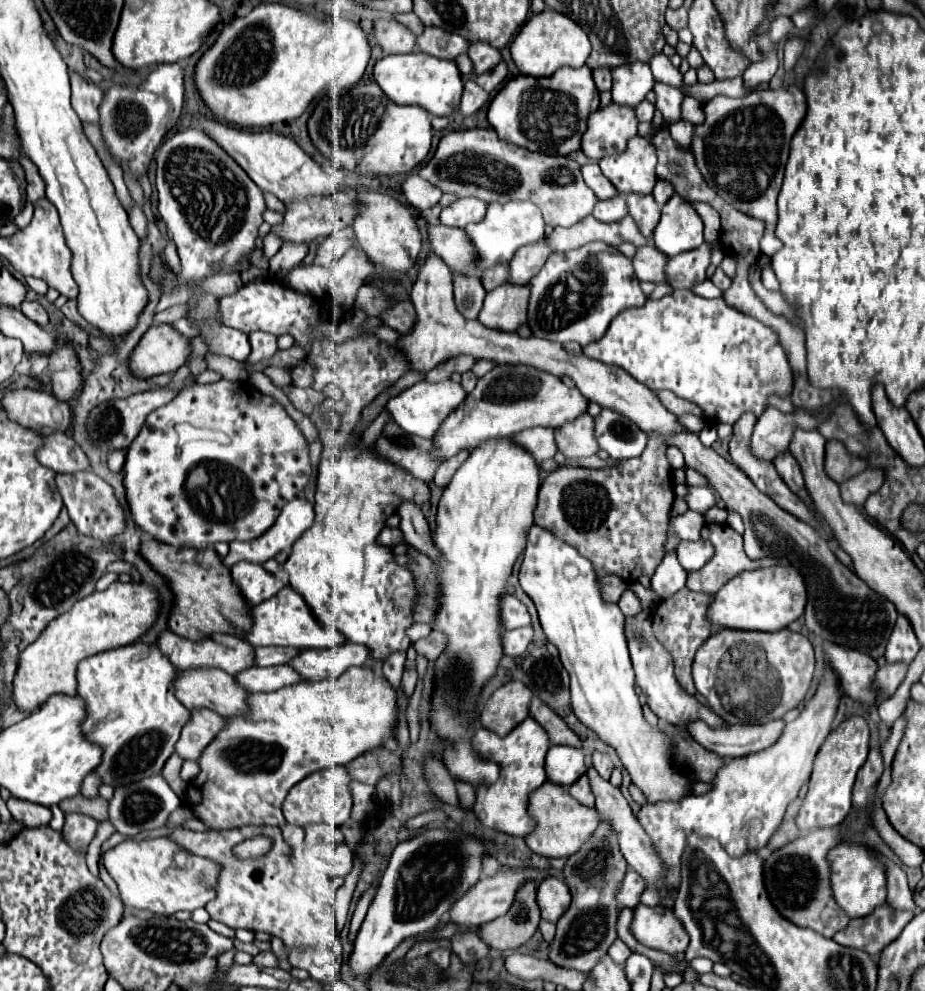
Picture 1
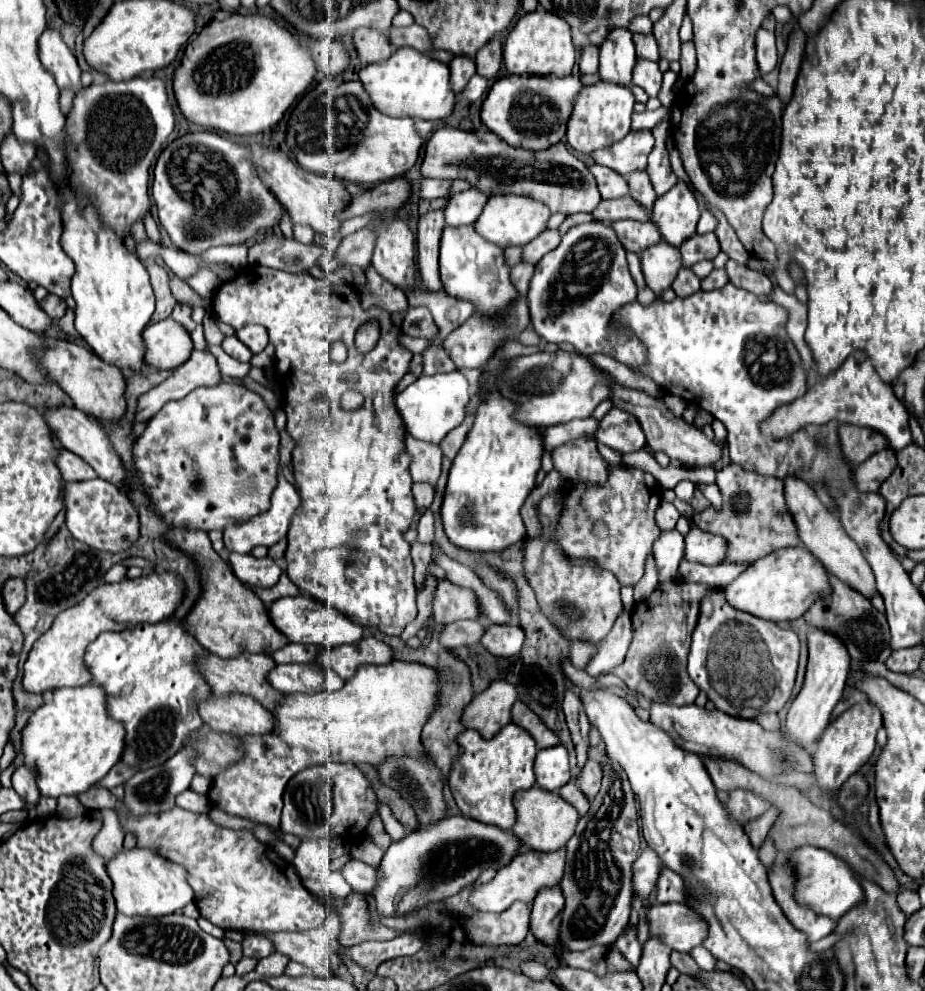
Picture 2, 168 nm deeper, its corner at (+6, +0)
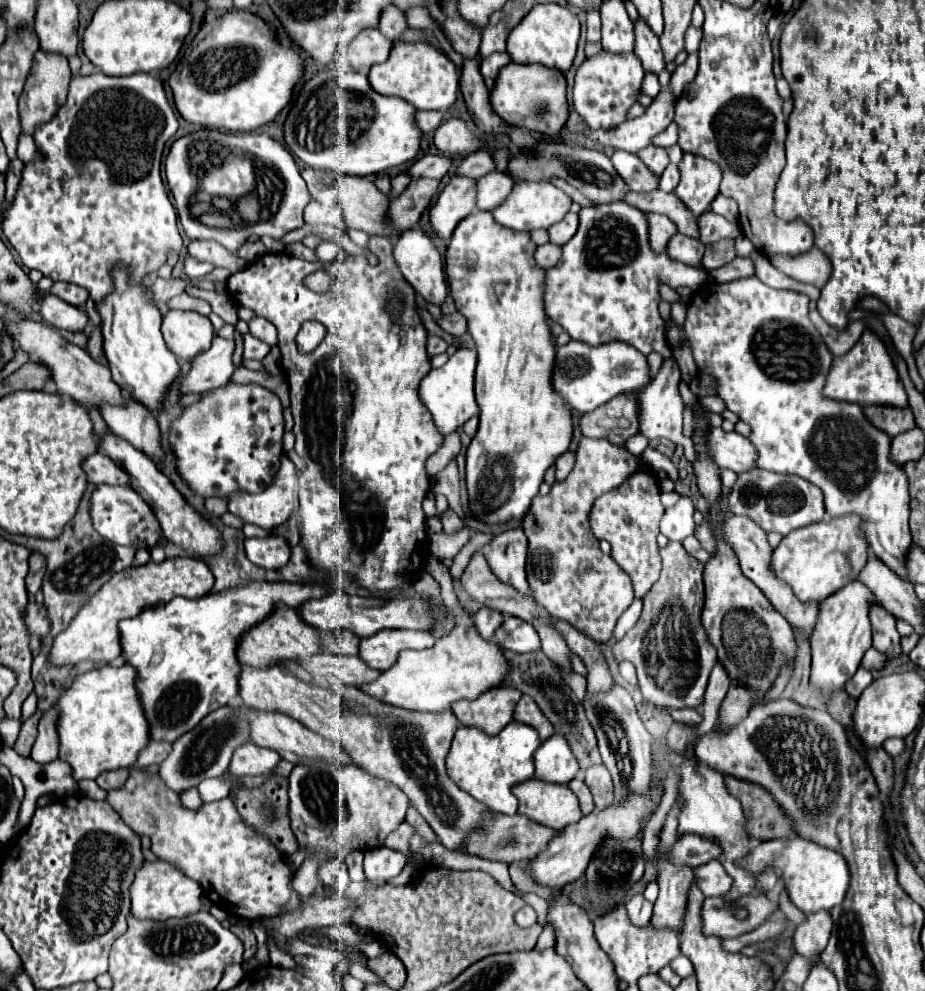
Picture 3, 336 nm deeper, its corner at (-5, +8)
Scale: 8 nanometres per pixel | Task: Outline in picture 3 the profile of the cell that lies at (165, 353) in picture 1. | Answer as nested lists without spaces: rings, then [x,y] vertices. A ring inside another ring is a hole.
[[[170,311],[162,321],[162,335],[168,349],[180,359],[194,359],[210,349],[214,327],[208,317],[194,311]]]

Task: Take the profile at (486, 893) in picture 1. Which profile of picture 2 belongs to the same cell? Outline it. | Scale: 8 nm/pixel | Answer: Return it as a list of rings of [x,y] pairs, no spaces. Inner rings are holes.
[[[563,849],[555,853],[527,851],[523,855],[513,857],[511,863],[499,869],[497,875],[489,883],[475,883],[471,897],[469,897],[469,905],[481,913],[501,913],[509,909],[515,901],[531,903],[541,887],[559,885],[559,877],[563,877]]]

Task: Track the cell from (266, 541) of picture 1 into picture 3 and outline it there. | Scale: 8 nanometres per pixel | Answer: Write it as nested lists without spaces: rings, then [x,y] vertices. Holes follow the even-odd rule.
[[[282,453],[280,457],[280,467],[276,471],[276,477],[272,481],[270,487],[266,487],[260,493],[246,493],[246,491],[234,491],[228,497],[228,511],[242,517],[244,523],[252,523],[258,525],[262,529],[274,529],[278,525],[282,525],[290,513],[296,507],[296,491],[298,491],[298,483],[296,483],[296,467],[294,463],[288,459],[286,453]]]

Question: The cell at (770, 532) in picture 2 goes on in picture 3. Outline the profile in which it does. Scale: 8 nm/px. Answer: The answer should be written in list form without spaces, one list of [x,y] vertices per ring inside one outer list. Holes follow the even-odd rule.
[[[752,469],[750,473],[742,473],[738,477],[732,493],[728,495],[728,509],[736,515],[752,517],[758,525],[762,525],[762,529],[766,529],[766,533],[776,531],[782,535],[826,517],[824,497],[816,485],[810,485],[806,479],[794,475],[780,475],[764,469]]]

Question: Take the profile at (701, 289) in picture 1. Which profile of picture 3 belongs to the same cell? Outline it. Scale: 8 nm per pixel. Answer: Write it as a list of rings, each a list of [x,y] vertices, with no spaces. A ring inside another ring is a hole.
[[[624,201],[582,207],[578,233],[562,249],[564,249],[562,261],[552,269],[548,269],[546,273],[544,303],[546,303],[546,315],[552,321],[560,323],[572,339],[584,341],[588,345],[624,341],[628,345],[634,345],[644,355],[652,351],[658,351],[664,359],[672,355],[672,349],[668,349],[664,337],[664,319],[658,313],[658,303],[660,303],[658,289],[662,283],[673,289],[677,289],[680,285],[698,289],[708,279],[708,275],[698,267],[672,261],[666,253],[654,253],[648,241],[648,219],[644,211],[626,205]]]

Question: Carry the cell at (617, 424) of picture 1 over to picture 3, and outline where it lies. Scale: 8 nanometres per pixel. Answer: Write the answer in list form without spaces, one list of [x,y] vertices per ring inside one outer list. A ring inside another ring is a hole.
[[[672,357],[670,359],[664,359],[658,375],[640,391],[640,413],[642,413],[640,433],[646,435],[648,439],[662,439],[662,437],[666,437],[666,439],[674,441],[676,445],[682,445],[686,459],[688,461],[694,461],[694,457],[696,457],[694,445],[692,445],[692,441],[688,437],[682,435],[684,401],[680,397],[678,385],[680,385],[680,369],[678,369],[676,361]]]

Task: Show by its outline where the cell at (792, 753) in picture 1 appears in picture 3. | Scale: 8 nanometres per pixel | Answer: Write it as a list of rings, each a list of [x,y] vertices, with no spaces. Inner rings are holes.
[[[854,579],[834,595],[826,597],[820,605],[820,619],[812,635],[812,685],[818,689],[840,689],[850,679],[862,655],[870,649],[870,619],[868,611],[878,603],[874,593],[860,581]]]

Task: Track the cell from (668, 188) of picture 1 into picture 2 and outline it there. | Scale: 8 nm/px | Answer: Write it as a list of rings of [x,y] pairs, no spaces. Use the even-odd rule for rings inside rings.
[[[661,121],[655,129],[653,129],[653,137],[655,137],[655,147],[651,151],[649,157],[649,165],[647,165],[647,175],[653,183],[653,189],[657,193],[657,197],[665,195],[671,187],[677,185],[677,177],[671,171],[669,165],[669,155],[665,149],[665,139],[669,137],[669,121]]]

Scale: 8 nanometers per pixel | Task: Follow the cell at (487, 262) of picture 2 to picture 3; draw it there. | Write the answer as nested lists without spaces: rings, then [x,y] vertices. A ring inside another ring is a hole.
[[[476,209],[464,217],[452,233],[446,249],[446,279],[458,311],[468,319],[468,333],[476,341],[476,403],[480,407],[480,425],[466,453],[466,483],[472,515],[486,523],[522,519],[544,473],[556,457],[566,453],[572,441],[572,409],[552,387],[552,367],[556,347],[544,313],[544,267],[534,261],[536,243],[528,231],[512,231],[494,221],[492,211]]]

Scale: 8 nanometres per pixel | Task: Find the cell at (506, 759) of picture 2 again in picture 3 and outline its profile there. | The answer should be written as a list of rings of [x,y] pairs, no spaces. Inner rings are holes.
[[[518,721],[508,723],[494,737],[474,727],[460,727],[446,755],[446,773],[462,791],[482,801],[488,809],[504,815],[514,815],[518,809],[518,801],[512,795],[510,787],[534,777],[532,755],[538,749],[538,745],[540,745],[538,733],[534,733],[530,725],[522,725]]]

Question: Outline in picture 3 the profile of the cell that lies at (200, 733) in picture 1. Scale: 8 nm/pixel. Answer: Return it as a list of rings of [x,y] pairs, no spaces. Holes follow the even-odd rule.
[[[246,743],[234,751],[230,771],[240,777],[268,777],[280,763],[280,755],[266,747]]]

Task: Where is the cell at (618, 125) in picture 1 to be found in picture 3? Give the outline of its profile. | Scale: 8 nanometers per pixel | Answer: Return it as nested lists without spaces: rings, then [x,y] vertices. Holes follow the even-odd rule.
[[[600,51],[588,57],[574,77],[574,109],[584,117],[590,129],[612,129],[626,121],[628,109],[636,103],[644,79],[644,69],[634,53]]]

